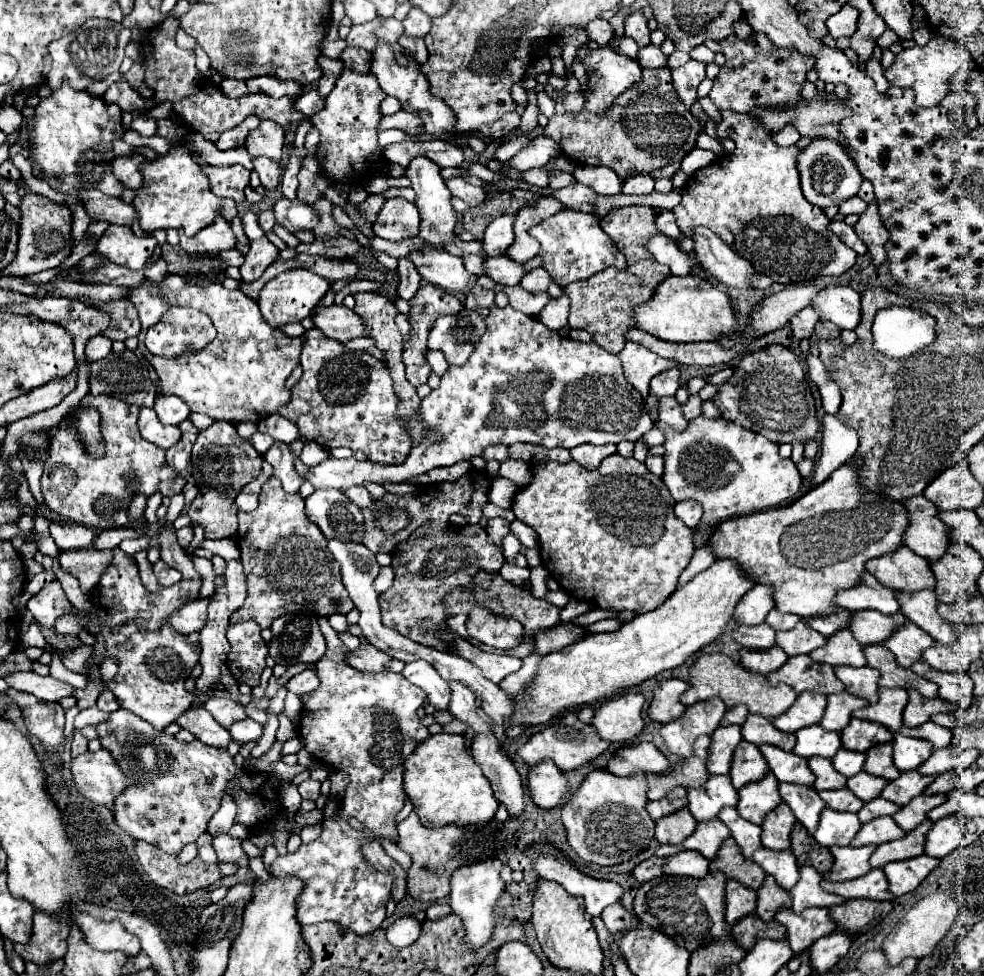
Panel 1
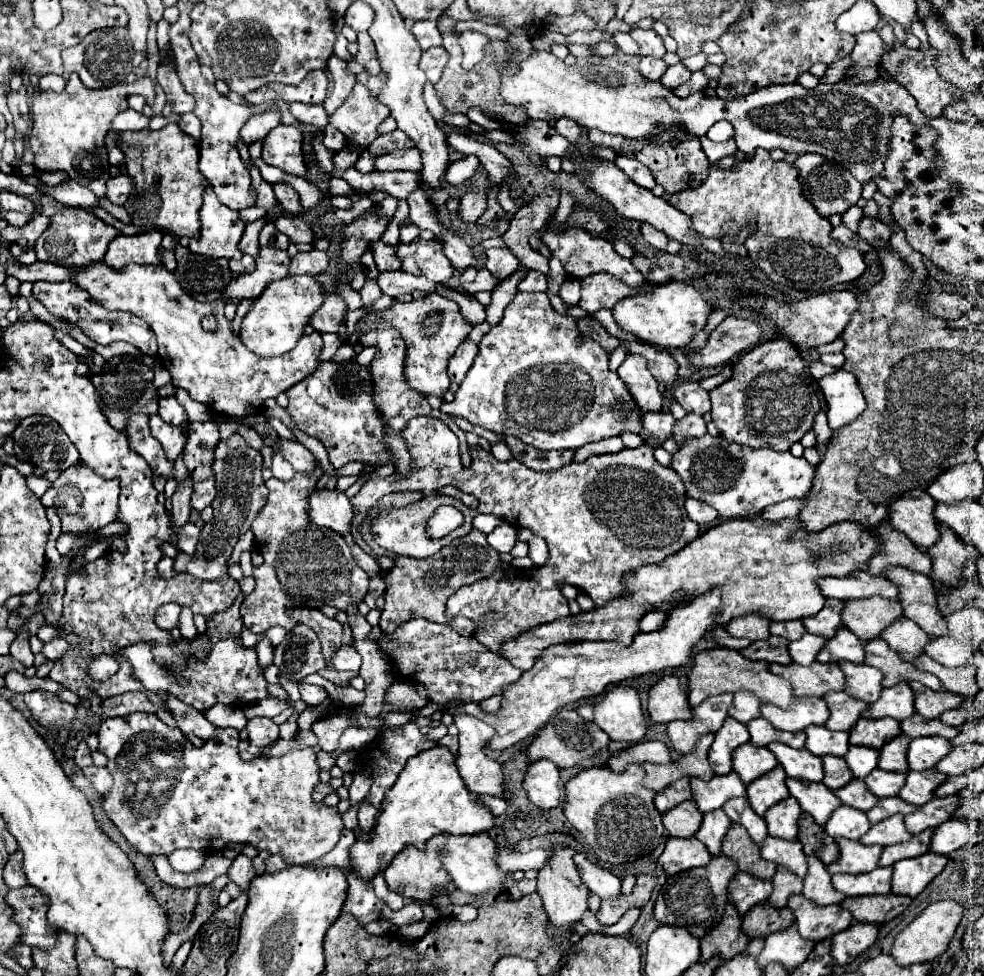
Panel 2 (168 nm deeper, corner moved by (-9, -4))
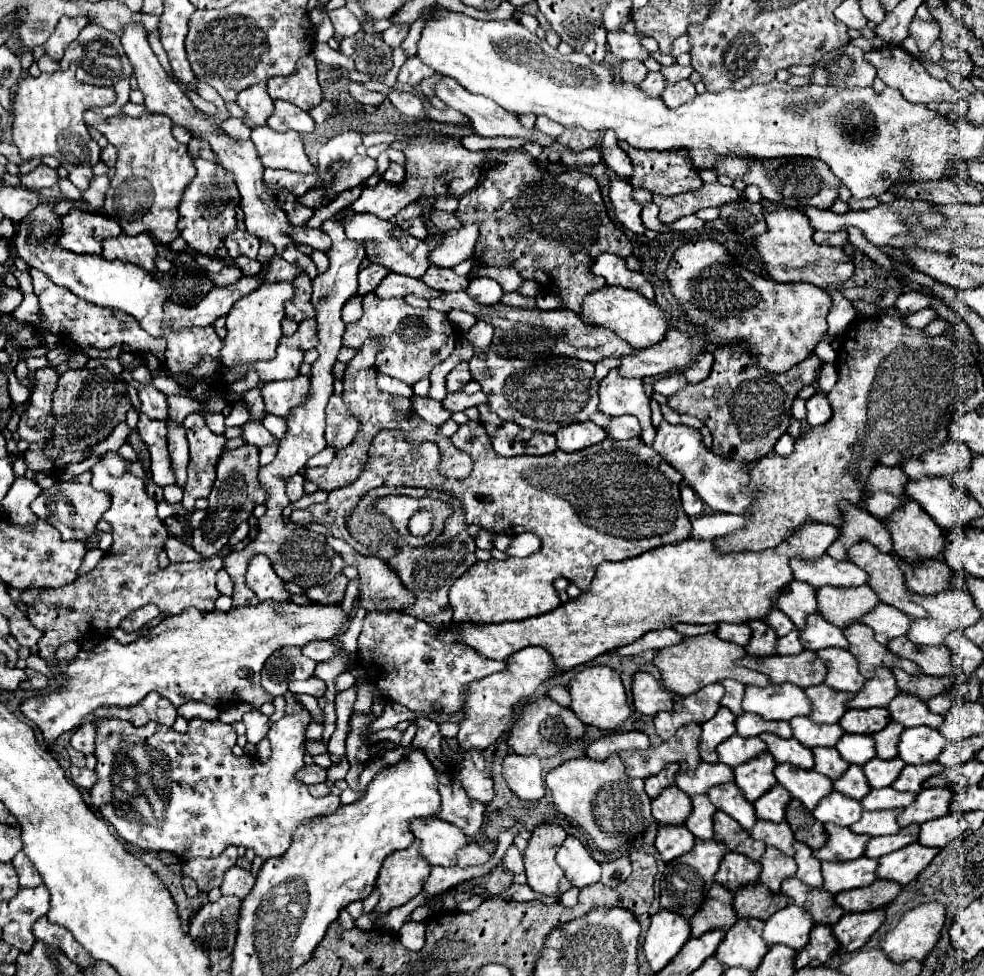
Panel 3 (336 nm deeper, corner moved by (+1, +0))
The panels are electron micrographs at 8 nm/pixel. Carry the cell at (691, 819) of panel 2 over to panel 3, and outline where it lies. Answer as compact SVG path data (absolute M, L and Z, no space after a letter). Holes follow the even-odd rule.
M669 786L659 794L659 798L651 800L651 810L661 826L679 826L685 824L691 814L691 798L677 786Z

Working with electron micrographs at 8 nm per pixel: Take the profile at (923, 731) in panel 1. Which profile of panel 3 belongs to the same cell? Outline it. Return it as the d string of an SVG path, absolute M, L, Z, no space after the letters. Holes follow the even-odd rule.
M899 692L889 708L891 712L891 718L899 724L903 724L905 728L913 728L913 726L929 726L929 728L939 728L941 726L941 716L937 714L931 714L927 704L921 702L919 698L911 696L911 694L905 694L905 692Z

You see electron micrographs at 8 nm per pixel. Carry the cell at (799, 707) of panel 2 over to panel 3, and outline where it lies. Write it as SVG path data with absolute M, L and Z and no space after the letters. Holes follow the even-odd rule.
M769 684L765 688L749 686L743 698L743 710L759 714L765 720L791 720L795 716L809 716L811 702L803 688L793 684Z

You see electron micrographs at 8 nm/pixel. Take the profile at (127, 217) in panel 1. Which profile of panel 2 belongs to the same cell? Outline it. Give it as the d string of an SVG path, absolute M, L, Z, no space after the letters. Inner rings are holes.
M65 180L57 186L41 184L39 190L47 196L53 196L57 202L65 206L83 206L83 208L97 206L97 196L89 188L83 188L81 184L77 184L75 180Z

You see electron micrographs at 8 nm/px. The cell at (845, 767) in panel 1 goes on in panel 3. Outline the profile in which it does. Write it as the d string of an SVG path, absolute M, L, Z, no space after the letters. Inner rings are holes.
M843 734L841 740L835 746L843 760L849 764L863 766L871 758L875 758L875 742L871 736L859 736L859 734Z

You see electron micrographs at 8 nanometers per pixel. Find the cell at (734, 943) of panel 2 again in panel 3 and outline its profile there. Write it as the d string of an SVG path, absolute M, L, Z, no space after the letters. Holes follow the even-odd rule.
M713 884L711 890L707 892L707 900L701 906L701 910L691 918L691 936L699 938L705 932L711 930L729 930L737 922L735 910L733 910L733 894L719 886Z

